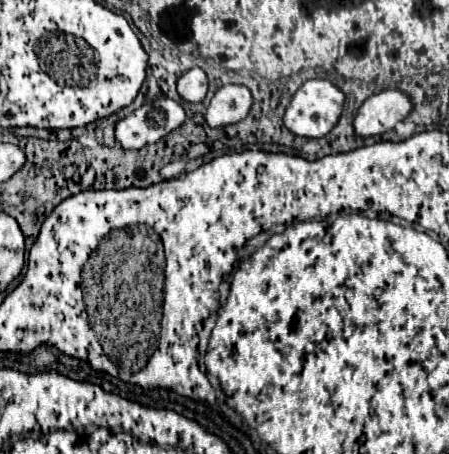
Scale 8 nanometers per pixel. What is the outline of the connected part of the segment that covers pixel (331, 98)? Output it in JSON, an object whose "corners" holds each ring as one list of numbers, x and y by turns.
{"corners":[[327,79,305,81,297,89,297,93,291,97,283,123,291,133,295,133,299,137,309,137,309,139,325,137,333,129,333,125,339,121,339,115,343,111,343,101,345,101,345,95,331,81,327,81]]}

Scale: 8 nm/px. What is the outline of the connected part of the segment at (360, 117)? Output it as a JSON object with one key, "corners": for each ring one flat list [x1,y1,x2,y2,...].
{"corners":[[385,89,377,95,371,95,355,115,353,129,357,137,373,137,391,131,395,123,403,121,413,109,409,97,403,91]]}

